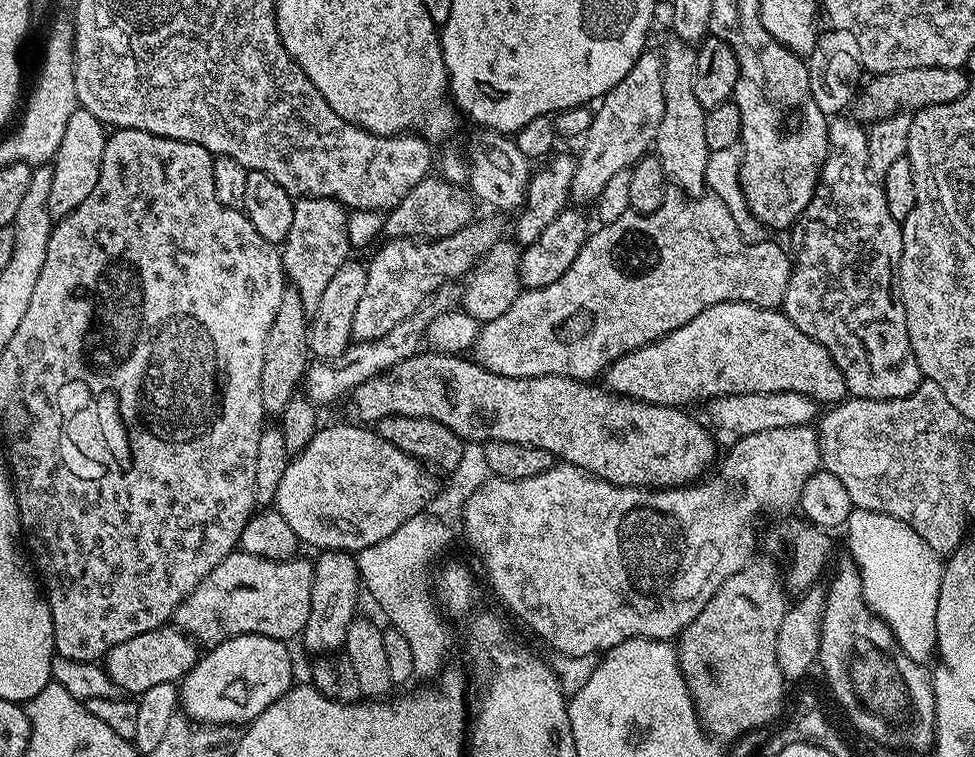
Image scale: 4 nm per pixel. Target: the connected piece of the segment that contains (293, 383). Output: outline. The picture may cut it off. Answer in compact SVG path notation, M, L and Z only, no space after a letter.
M285 287L282 294L282 306L274 314L274 326L270 326L270 335L266 337L266 350L262 354L262 406L269 417L279 418L286 406L297 395L308 371L310 353L308 350L308 325L310 314L298 298L298 290Z

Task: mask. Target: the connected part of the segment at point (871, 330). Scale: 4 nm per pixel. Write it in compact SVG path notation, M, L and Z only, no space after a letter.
M840 114L828 121L828 157L820 171L814 198L792 225L792 277L782 311L810 338L823 346L838 366L849 393L857 400L906 398L921 382L920 367L910 346L906 314L898 299L902 258L902 224L890 214L884 189L868 170L868 133L855 119Z

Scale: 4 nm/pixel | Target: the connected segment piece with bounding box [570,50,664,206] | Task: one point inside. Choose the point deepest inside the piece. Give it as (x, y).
(622, 131)

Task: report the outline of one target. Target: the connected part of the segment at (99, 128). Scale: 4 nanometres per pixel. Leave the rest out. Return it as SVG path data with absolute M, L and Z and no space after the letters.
M78 106L74 114L70 114L66 131L62 133L62 143L50 161L54 174L54 182L50 182L50 214L53 218L70 214L75 208L82 206L84 199L94 191L98 174L102 170L102 154L107 141L106 125L94 118L90 110Z

